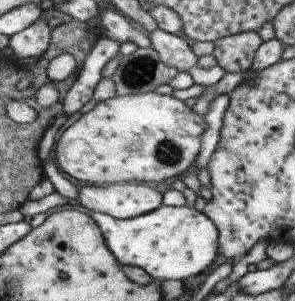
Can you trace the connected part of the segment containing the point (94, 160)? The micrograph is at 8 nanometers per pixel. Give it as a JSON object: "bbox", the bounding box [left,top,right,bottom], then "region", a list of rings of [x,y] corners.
{"bbox":[55,89,208,185],"region":[[[162,89],[145,94],[129,94],[97,103],[64,130],[55,146],[55,159],[61,170],[87,185],[112,185],[126,182],[165,182],[189,170],[201,152],[201,136],[208,128],[203,116],[199,116],[187,104]]]}

